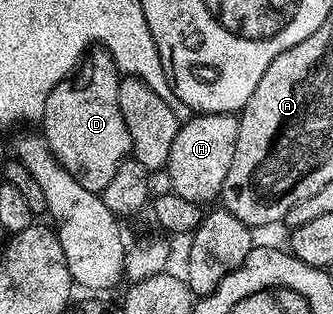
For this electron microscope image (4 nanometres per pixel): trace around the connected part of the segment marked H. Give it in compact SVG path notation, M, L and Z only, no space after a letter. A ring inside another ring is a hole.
M196 113L186 119L169 148L165 174L171 177L170 189L177 196L198 204L206 204L214 198L216 201L223 193L225 176L229 176L229 164L233 164L238 131L239 119L235 114Z

